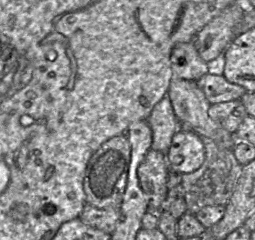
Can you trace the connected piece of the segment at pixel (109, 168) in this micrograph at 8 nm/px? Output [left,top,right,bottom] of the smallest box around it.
[83,135,131,208]

